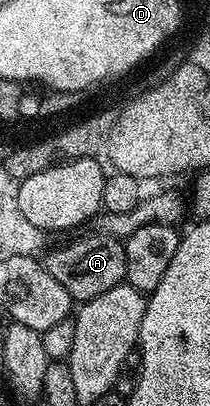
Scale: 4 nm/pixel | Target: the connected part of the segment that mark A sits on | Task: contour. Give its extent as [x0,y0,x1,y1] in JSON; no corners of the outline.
[40,230,126,302]

